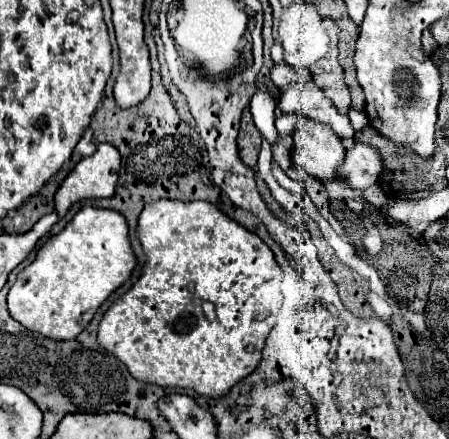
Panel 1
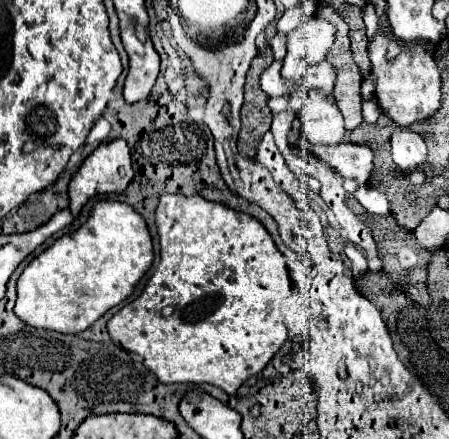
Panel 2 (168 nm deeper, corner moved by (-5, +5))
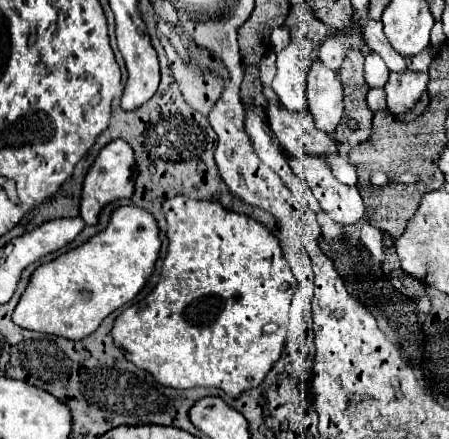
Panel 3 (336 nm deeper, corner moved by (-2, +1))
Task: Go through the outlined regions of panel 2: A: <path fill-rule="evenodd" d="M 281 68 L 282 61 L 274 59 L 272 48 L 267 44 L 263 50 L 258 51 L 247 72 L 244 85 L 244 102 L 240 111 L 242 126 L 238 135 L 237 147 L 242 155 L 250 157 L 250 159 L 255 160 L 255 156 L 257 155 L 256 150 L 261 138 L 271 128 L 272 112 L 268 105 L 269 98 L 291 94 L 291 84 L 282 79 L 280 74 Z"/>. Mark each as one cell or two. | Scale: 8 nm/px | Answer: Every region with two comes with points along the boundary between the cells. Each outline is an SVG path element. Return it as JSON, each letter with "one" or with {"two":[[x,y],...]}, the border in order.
{"A":{"two":[[274,59],[259,74],[259,86],[270,96]]}}

